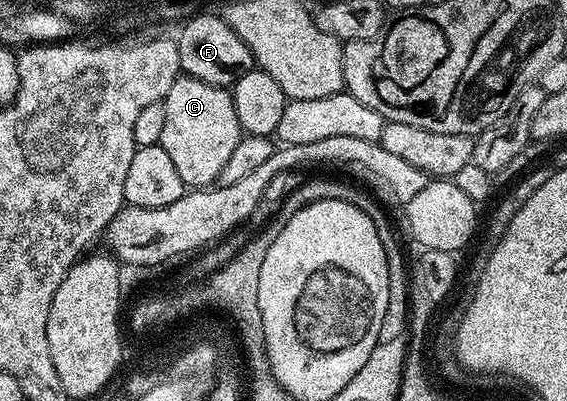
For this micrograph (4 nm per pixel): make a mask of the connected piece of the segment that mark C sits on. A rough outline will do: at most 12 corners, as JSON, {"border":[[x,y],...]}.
{"border":[[181,75],[159,144],[212,186],[243,136],[232,92]]}

